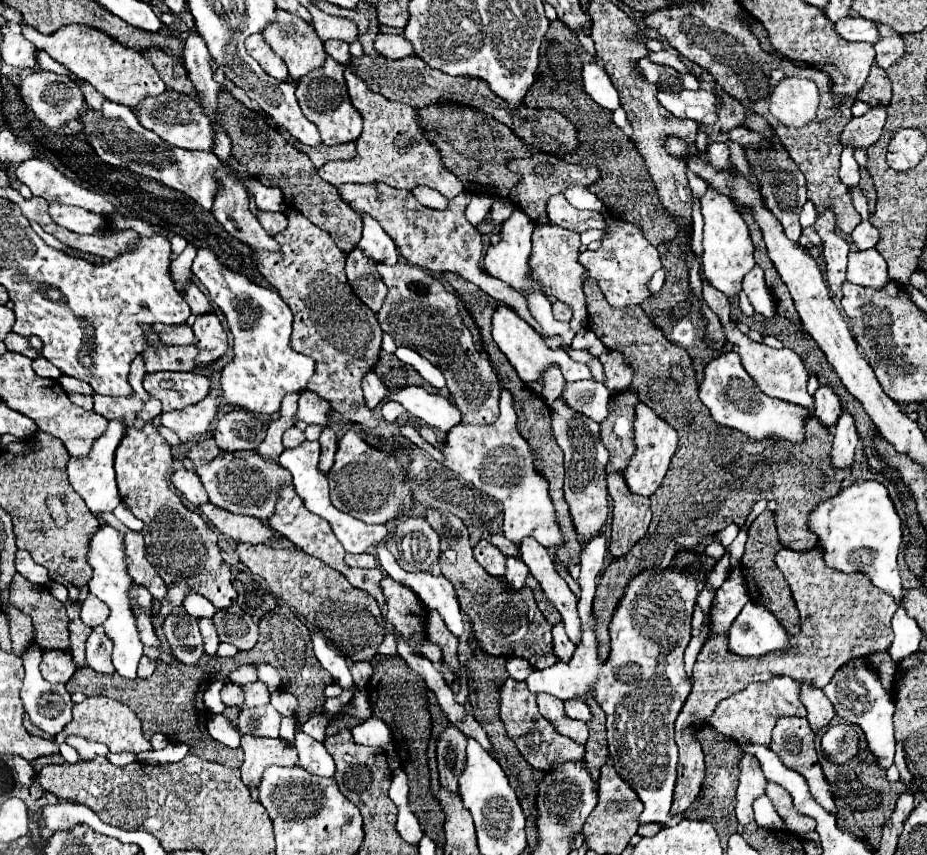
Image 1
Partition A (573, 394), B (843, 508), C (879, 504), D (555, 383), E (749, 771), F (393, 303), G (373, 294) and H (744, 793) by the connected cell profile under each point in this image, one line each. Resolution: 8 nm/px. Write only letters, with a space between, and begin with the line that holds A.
A
B C
D
E H
F
G

